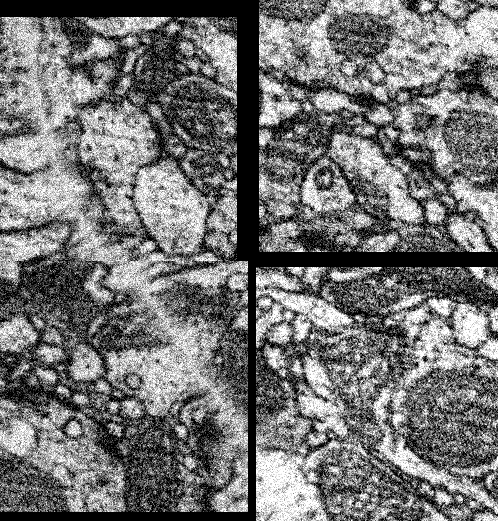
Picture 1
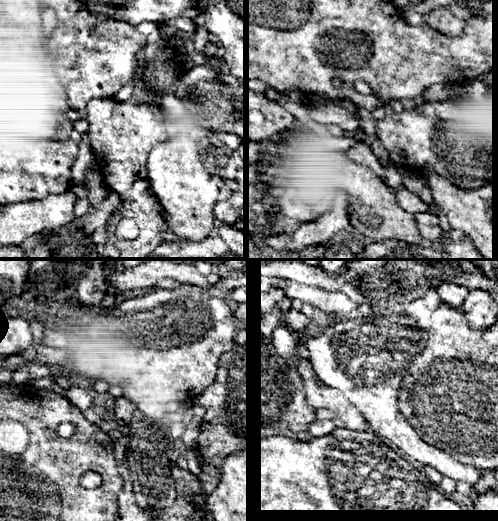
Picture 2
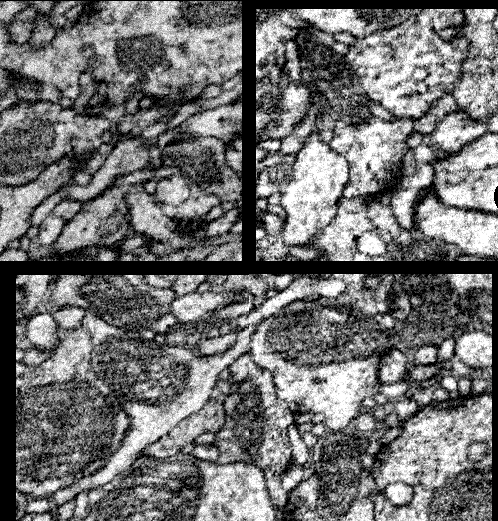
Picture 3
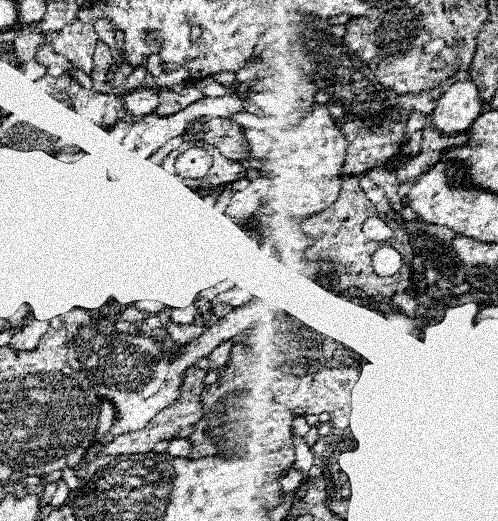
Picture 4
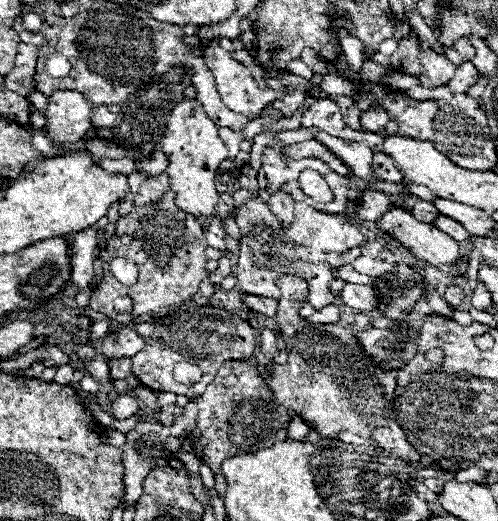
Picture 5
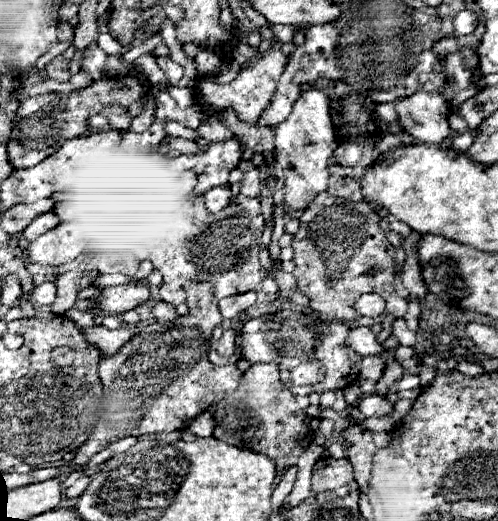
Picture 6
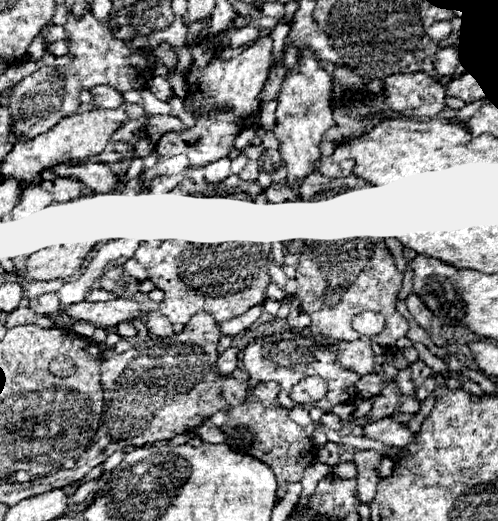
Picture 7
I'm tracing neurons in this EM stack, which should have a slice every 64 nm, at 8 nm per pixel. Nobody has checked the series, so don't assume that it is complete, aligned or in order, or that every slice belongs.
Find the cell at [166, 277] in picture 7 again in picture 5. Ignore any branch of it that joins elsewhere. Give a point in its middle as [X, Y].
[312, 248]

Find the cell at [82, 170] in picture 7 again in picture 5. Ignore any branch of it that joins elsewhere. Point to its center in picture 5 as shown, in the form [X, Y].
[373, 205]

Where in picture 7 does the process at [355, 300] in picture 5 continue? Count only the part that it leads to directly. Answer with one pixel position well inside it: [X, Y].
[106, 314]

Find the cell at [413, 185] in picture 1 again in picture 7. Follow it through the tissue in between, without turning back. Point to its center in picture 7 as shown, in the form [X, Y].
[63, 189]

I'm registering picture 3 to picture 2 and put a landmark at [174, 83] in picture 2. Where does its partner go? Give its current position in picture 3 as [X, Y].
[324, 95]

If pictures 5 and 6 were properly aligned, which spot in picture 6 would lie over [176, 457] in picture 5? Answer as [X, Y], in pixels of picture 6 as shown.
[321, 457]

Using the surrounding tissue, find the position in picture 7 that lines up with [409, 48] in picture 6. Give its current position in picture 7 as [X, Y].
[406, 29]

